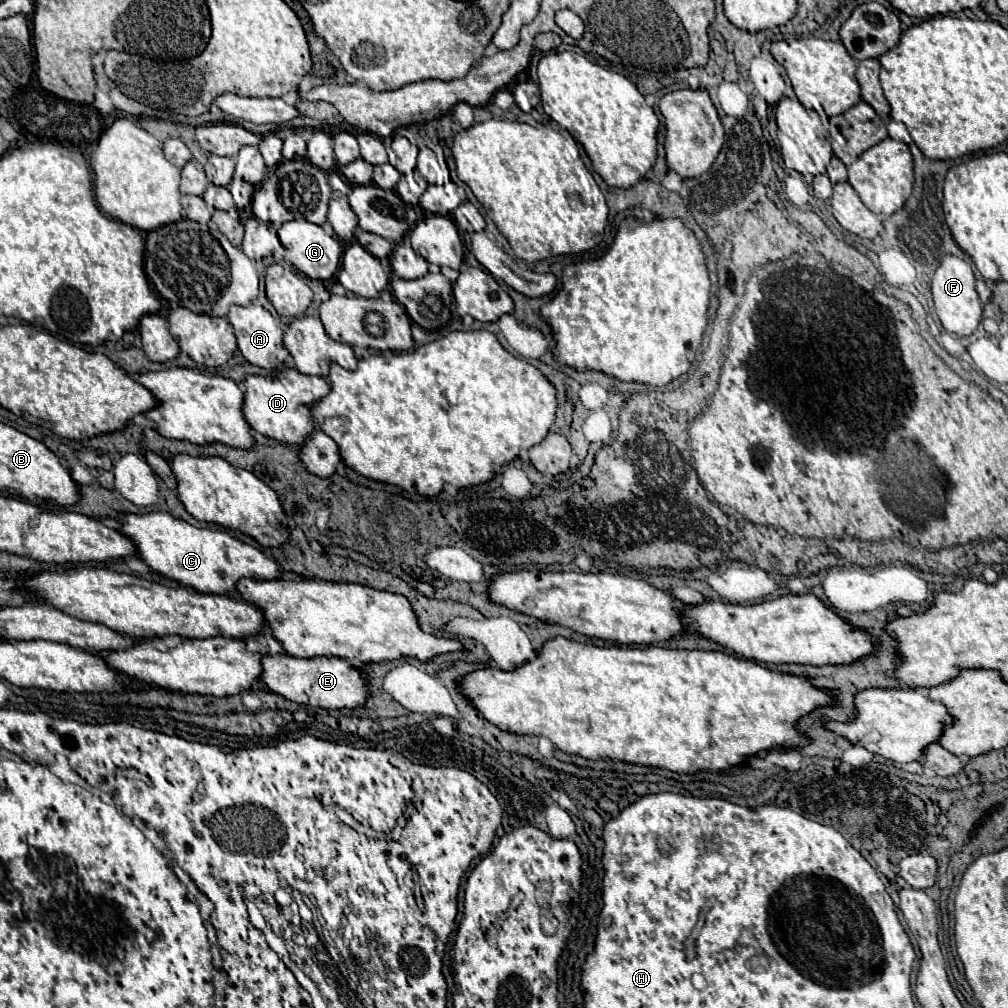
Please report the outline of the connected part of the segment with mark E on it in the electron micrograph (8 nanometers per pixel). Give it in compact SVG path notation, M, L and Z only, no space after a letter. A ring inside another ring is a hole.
M263 655L261 659L261 683L265 687L289 701L323 707L323 709L353 709L363 705L369 697L367 681L363 679L361 671L337 657L311 657L311 659L297 659L289 655Z

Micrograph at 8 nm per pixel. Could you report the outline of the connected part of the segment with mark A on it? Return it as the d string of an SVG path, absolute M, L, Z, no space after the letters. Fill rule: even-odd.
M253 303L249 307L239 307L239 305L233 305L229 309L229 315L227 315L233 331L235 331L235 337L237 337L237 345L239 345L239 351L241 355L251 363L251 365L257 365L257 367L263 367L263 369L279 369L283 367L285 359L289 357L289 351L283 347L283 331L279 327L279 323L273 319L273 315L259 303Z

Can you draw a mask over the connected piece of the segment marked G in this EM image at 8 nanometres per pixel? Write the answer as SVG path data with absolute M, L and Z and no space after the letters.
M295 219L289 223L283 223L277 231L279 241L285 249L284 259L292 265L295 265L301 273L305 273L311 279L329 279L337 267L339 267L339 259L341 259L341 245L335 237L327 235L319 225L313 225L305 219Z

